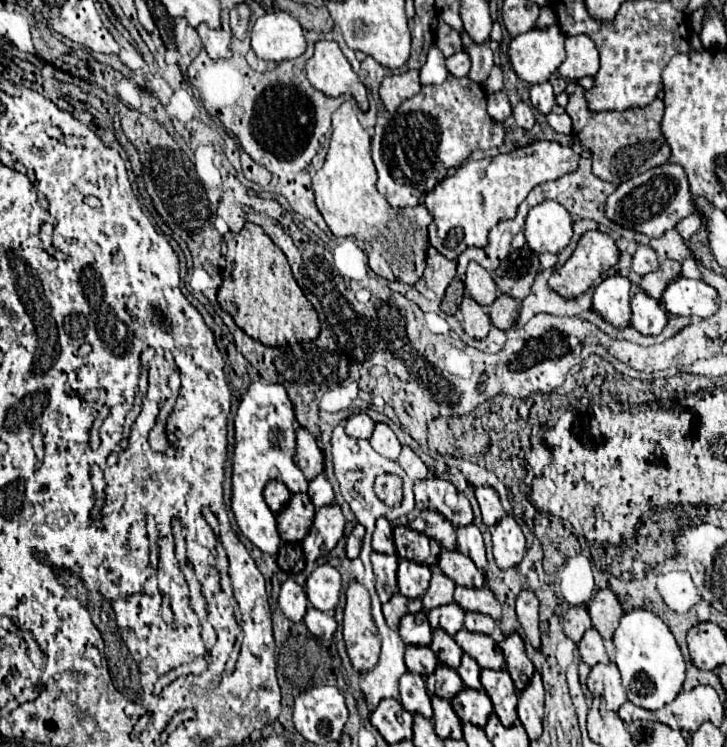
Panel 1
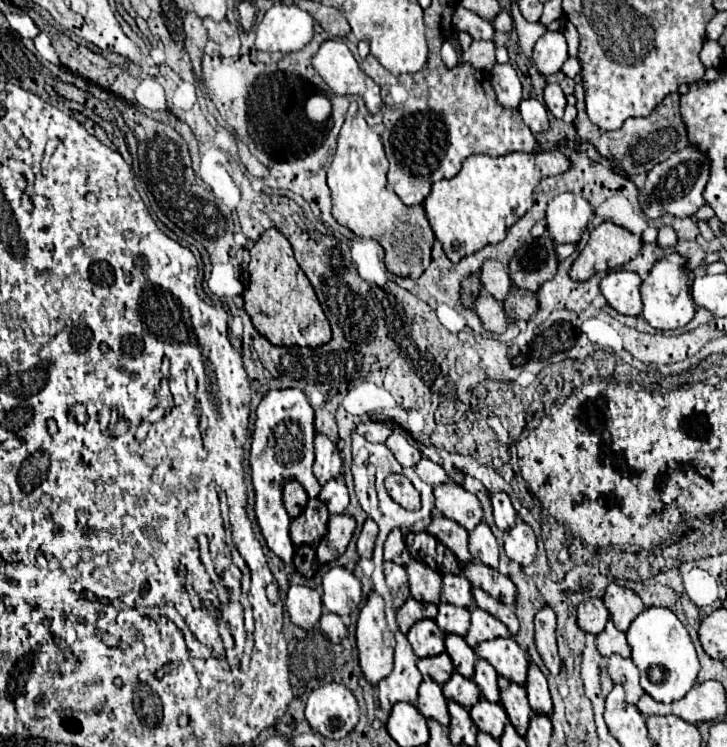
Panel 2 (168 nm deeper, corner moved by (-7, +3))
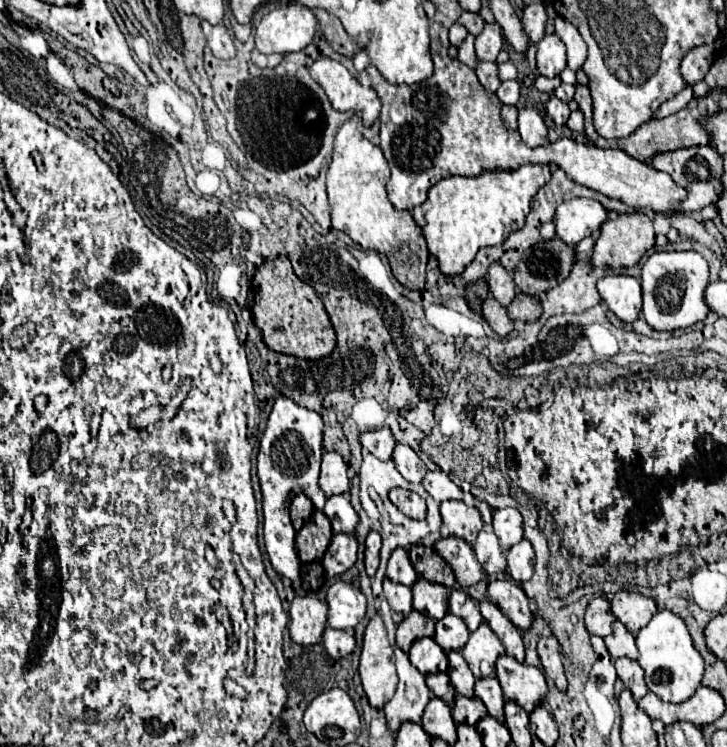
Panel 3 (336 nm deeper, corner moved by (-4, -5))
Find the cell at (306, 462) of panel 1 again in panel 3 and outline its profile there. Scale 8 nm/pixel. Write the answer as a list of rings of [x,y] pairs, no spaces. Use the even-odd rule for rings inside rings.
[[[325,452],[321,460],[321,474],[319,474],[319,486],[325,492],[325,496],[343,494],[349,490],[349,476],[347,476],[347,464],[337,452]]]

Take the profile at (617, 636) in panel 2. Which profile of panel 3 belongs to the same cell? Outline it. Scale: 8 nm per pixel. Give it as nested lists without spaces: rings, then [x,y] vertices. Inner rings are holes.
[[[615,620],[613,622],[613,630],[609,636],[605,636],[605,646],[607,646],[607,652],[613,656],[613,658],[629,658],[629,660],[637,660],[637,646],[635,646],[635,636],[629,634],[625,630],[625,626]]]

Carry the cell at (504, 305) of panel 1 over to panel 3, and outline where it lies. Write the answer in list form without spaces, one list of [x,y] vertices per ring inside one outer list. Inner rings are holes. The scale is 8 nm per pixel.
[[[517,294],[513,302],[507,306],[509,318],[511,320],[521,320],[521,322],[535,322],[541,316],[541,304],[537,298],[527,296],[527,294]]]

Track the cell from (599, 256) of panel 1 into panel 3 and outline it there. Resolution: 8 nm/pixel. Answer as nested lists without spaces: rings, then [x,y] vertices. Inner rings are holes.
[[[623,214],[623,216],[617,216],[615,220],[607,220],[601,226],[599,238],[593,246],[591,264],[595,268],[631,268],[645,256],[645,252],[653,244],[655,244],[653,218],[647,214]]]

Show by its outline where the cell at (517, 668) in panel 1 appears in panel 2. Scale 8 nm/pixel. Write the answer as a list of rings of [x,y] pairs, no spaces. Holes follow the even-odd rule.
[[[530,664],[526,690],[528,690],[530,708],[536,714],[548,714],[550,716],[552,714],[552,700],[550,700],[550,692],[548,692],[548,682],[536,664]]]

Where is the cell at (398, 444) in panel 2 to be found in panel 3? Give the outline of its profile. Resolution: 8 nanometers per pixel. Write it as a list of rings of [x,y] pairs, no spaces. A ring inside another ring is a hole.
[[[397,444],[393,450],[393,462],[397,466],[397,470],[401,472],[401,476],[413,484],[421,482],[421,478],[427,474],[427,466],[423,464],[423,460],[413,452],[411,446],[405,444]]]

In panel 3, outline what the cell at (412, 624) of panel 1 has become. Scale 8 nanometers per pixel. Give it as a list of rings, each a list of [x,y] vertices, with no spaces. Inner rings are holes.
[[[419,638],[413,642],[409,650],[411,664],[421,672],[421,674],[431,674],[431,672],[445,672],[449,662],[447,662],[447,652],[433,640],[433,638]]]

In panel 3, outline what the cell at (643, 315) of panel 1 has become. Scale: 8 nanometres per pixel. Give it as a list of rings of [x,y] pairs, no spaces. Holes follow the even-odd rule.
[[[655,252],[643,264],[643,318],[659,332],[689,328],[703,320],[709,312],[705,306],[705,286],[709,282],[709,266],[697,252]]]

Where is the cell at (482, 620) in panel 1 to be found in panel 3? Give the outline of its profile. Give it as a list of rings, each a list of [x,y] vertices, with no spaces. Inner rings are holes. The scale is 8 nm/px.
[[[485,622],[475,632],[471,632],[469,642],[463,646],[463,658],[467,660],[475,678],[479,678],[479,664],[483,660],[493,666],[501,654],[505,654],[505,646]]]

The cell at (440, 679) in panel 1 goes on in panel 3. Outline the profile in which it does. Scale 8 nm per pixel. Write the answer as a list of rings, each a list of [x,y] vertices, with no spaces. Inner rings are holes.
[[[457,694],[455,702],[451,704],[451,712],[455,722],[469,722],[473,726],[485,716],[485,704],[479,698],[465,698]]]

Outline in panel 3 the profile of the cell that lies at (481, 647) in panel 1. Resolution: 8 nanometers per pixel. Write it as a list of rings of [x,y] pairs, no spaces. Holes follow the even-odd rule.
[[[503,654],[497,658],[495,670],[507,700],[517,702],[529,712],[533,710],[533,706],[537,706],[537,702],[545,700],[547,682],[539,668],[529,666],[525,662],[517,662],[513,656]]]

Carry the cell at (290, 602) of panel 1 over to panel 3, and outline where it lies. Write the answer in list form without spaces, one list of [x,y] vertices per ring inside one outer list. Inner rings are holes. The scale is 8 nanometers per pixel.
[[[297,596],[289,606],[291,640],[309,646],[321,640],[327,622],[327,606],[311,596]]]

